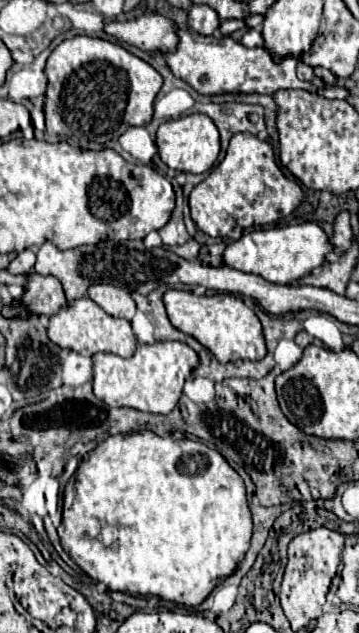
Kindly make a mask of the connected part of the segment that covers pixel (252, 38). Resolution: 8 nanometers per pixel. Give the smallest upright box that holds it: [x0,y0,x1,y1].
[242,29,264,47]

